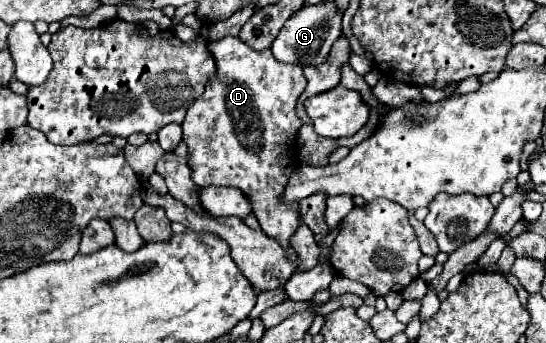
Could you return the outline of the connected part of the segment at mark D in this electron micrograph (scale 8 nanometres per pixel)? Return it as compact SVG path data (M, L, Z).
M225 36L215 42L207 42L209 52L215 58L217 72L209 78L205 92L191 104L187 116L183 120L183 140L189 148L187 164L191 168L191 178L197 186L235 186L239 188L251 202L253 216L259 220L261 230L275 238L287 240L301 224L299 202L283 202L285 186L291 174L299 168L297 152L295 152L295 136L303 122L295 114L297 100L303 94L307 80L303 76L303 66L299 64L285 64L275 60L273 52L267 50L253 50L243 44L239 38Z

